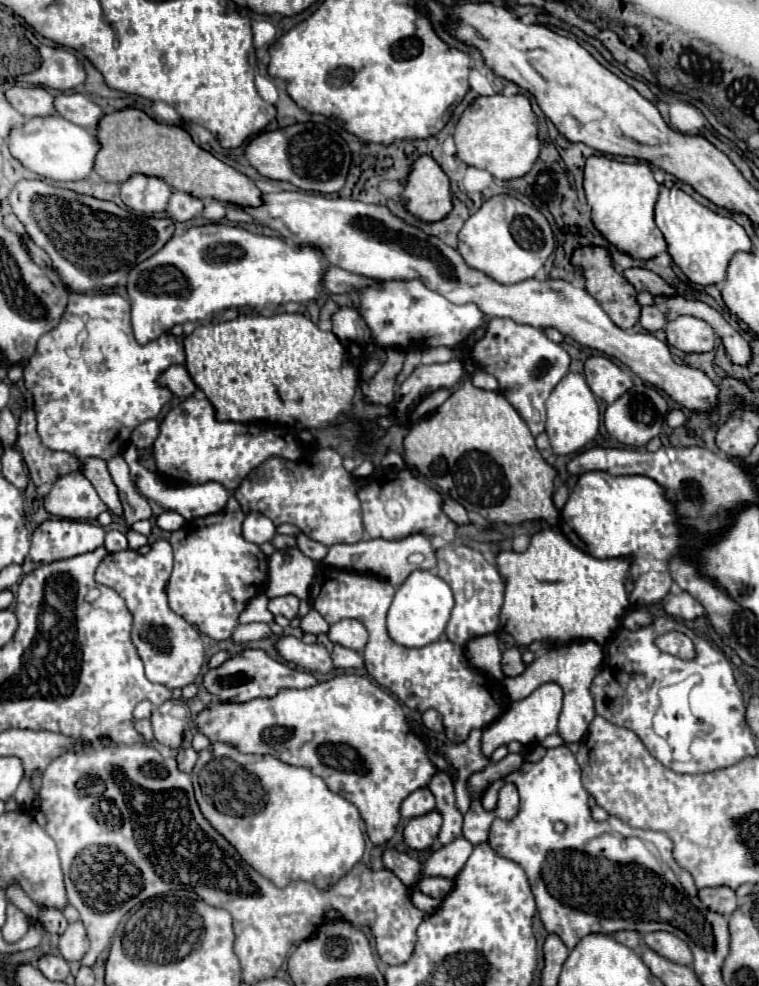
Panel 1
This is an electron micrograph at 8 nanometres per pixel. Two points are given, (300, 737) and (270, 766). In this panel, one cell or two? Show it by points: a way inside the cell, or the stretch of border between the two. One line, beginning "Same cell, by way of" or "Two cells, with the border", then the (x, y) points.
Two cells, with the border (222, 742), (232, 745), (240, 753), (273, 755), (282, 763), (287, 763), (294, 767), (305, 767), (312, 771), (314, 775), (324, 779), (328, 787)

